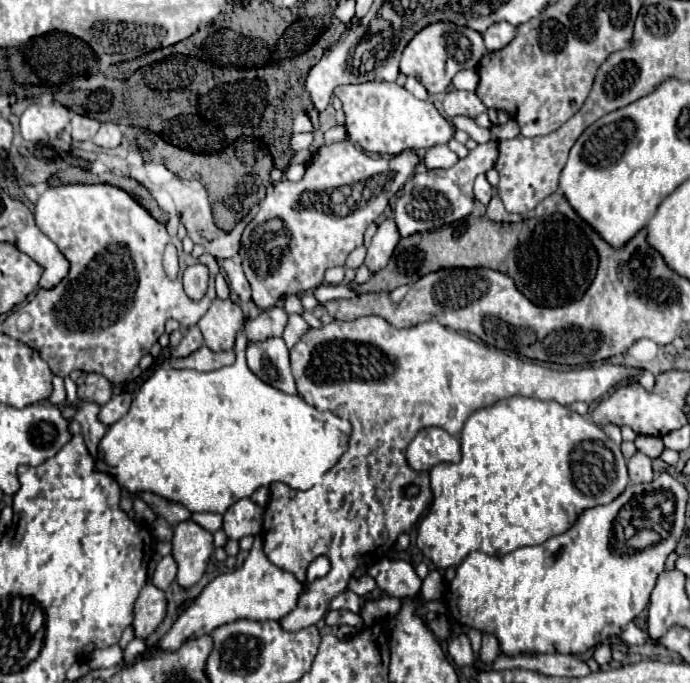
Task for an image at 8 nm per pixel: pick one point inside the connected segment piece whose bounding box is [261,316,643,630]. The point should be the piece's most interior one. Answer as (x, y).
(389, 383)

